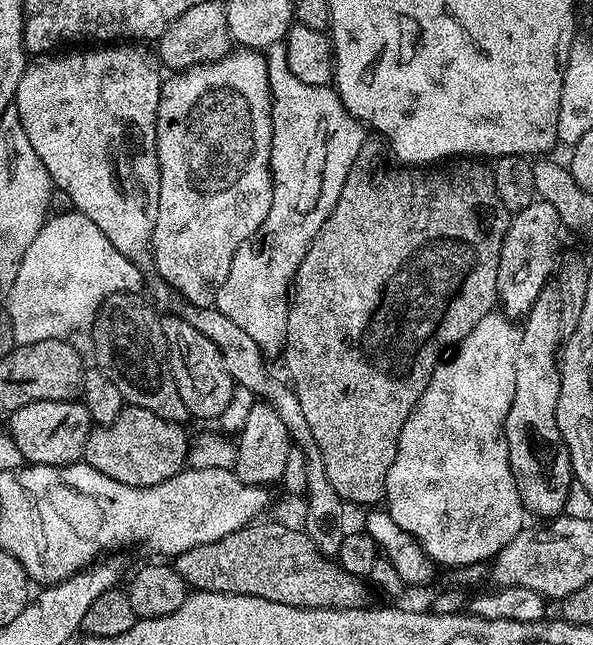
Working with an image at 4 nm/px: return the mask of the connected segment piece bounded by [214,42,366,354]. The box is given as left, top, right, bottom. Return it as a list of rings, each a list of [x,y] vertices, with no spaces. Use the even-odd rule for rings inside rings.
[[[283,42],[271,44],[266,50],[266,59],[272,91],[272,205],[262,226],[246,242],[242,242],[242,246],[234,254],[230,274],[218,290],[214,307],[226,314],[226,318],[232,319],[237,326],[242,326],[242,330],[246,330],[246,334],[250,334],[250,338],[258,342],[264,353],[272,354],[279,353],[286,343],[290,289],[298,266],[308,253],[318,230],[322,230],[326,218],[330,218],[338,202],[338,194],[342,194],[342,182],[346,182],[346,174],[350,174],[350,166],[354,166],[354,158],[358,158],[358,150],[362,150],[366,128],[342,106],[335,87],[326,84],[310,86],[306,82],[298,82],[298,78],[290,74]]]

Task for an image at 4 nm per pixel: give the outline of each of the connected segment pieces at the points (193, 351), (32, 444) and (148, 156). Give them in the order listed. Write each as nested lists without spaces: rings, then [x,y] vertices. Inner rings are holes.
[[[165,315],[162,323],[174,382],[178,386],[178,394],[182,394],[182,402],[186,402],[189,417],[197,416],[200,420],[218,419],[231,406],[234,391],[218,346],[214,346],[214,342],[210,342],[206,334],[194,330],[194,326],[190,326],[190,322],[186,322],[181,316]]]
[[[43,400],[11,409],[6,431],[28,464],[75,464],[83,457],[84,447],[94,421],[88,408],[76,400]]]
[[[116,42],[111,46],[92,46],[89,52],[68,52],[72,50],[64,50],[59,54],[40,54],[35,58],[29,59],[24,65],[24,73],[22,74],[22,82],[18,82],[18,90],[16,91],[16,99],[14,106],[18,110],[18,118],[22,122],[22,130],[26,130],[26,136],[29,138],[30,143],[34,146],[34,154],[38,154],[38,158],[42,158],[42,166],[46,166],[46,170],[50,174],[53,185],[57,189],[65,191],[69,195],[69,200],[72,203],[72,208],[77,212],[81,212],[86,218],[90,218],[90,222],[94,222],[94,226],[98,226],[98,230],[102,230],[102,234],[106,234],[106,238],[110,238],[110,242],[120,251],[122,254],[126,254],[128,258],[133,260],[135,264],[141,266],[151,265],[153,263],[152,253],[150,251],[150,245],[152,242],[152,235],[154,234],[154,226],[158,222],[158,198],[160,197],[160,167],[158,166],[158,154],[156,153],[156,119],[158,118],[158,102],[160,101],[160,86],[162,83],[162,65],[159,55],[155,51],[152,52],[151,47],[137,46],[132,42]]]

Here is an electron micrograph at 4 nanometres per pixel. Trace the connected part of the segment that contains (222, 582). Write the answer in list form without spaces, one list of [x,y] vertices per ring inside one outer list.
[[[267,520],[247,524],[218,542],[206,542],[186,550],[175,557],[176,572],[189,589],[197,592],[257,596],[295,608],[365,607],[368,592],[363,579],[348,576],[339,563],[322,556],[304,531],[295,532],[284,524]]]

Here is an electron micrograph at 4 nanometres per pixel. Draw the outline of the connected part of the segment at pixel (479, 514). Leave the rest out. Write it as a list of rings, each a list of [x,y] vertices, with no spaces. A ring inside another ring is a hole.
[[[496,310],[489,312],[488,316],[482,318],[482,322],[478,322],[478,326],[470,332],[455,351],[437,366],[422,394],[422,398],[417,402],[410,418],[406,418],[406,422],[402,426],[402,434],[398,438],[398,450],[394,454],[394,462],[386,474],[386,482],[384,483],[386,511],[390,514],[390,518],[394,518],[394,522],[398,522],[398,526],[402,526],[402,530],[406,530],[406,534],[410,534],[413,539],[420,543],[420,549],[424,551],[429,560],[437,565],[456,564],[455,566],[463,566],[466,564],[484,564],[491,561],[504,549],[506,542],[510,542],[510,538],[517,536],[520,529],[525,527],[526,509],[520,500],[518,486],[514,482],[514,474],[508,457],[508,441],[504,439],[506,414],[510,414],[510,406],[514,402],[514,361],[518,358],[518,345],[522,342],[520,330],[521,325],[515,319]]]

